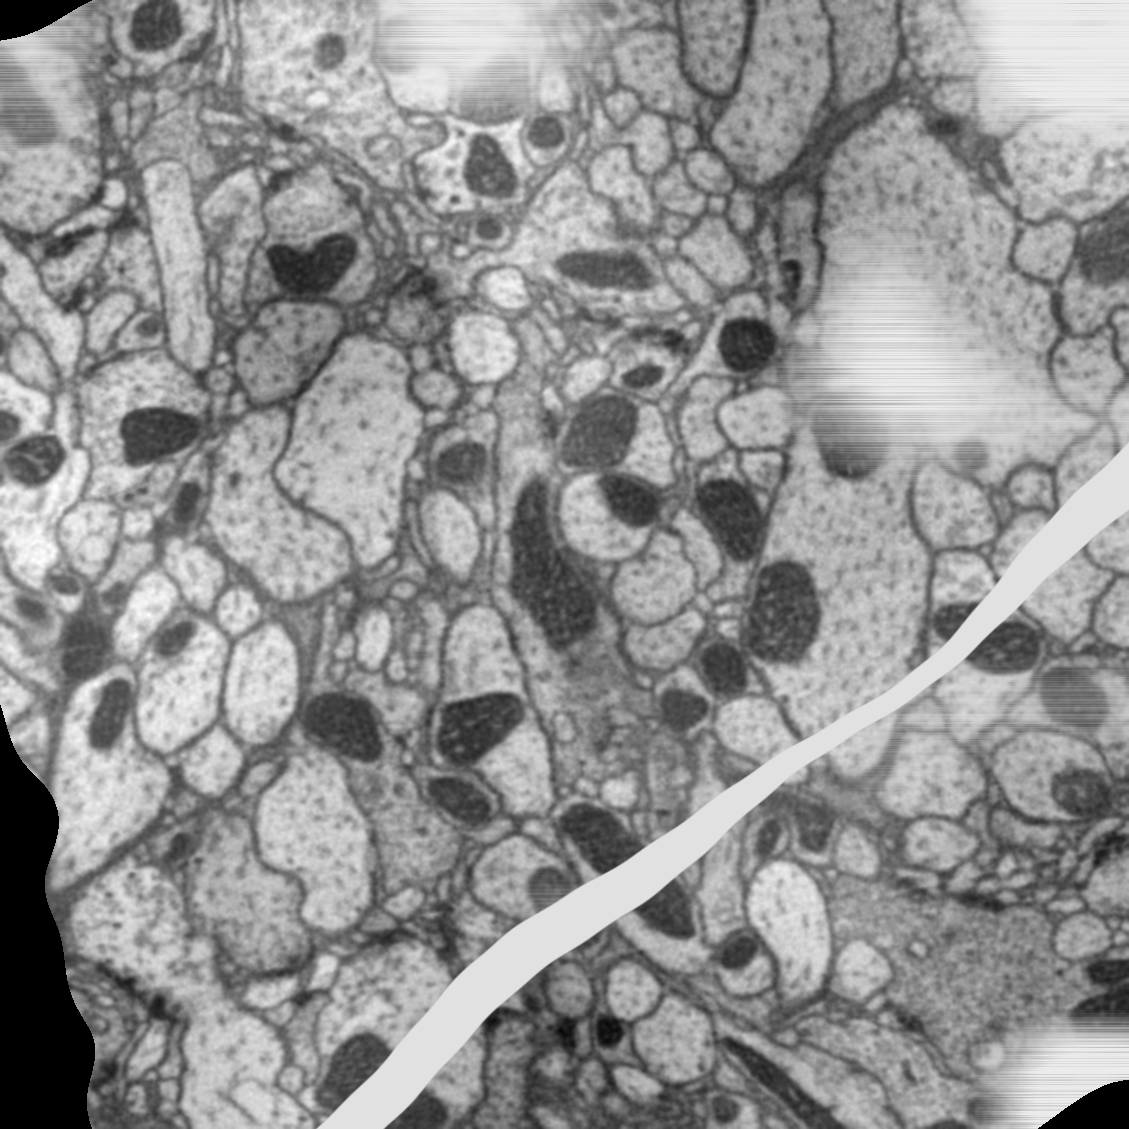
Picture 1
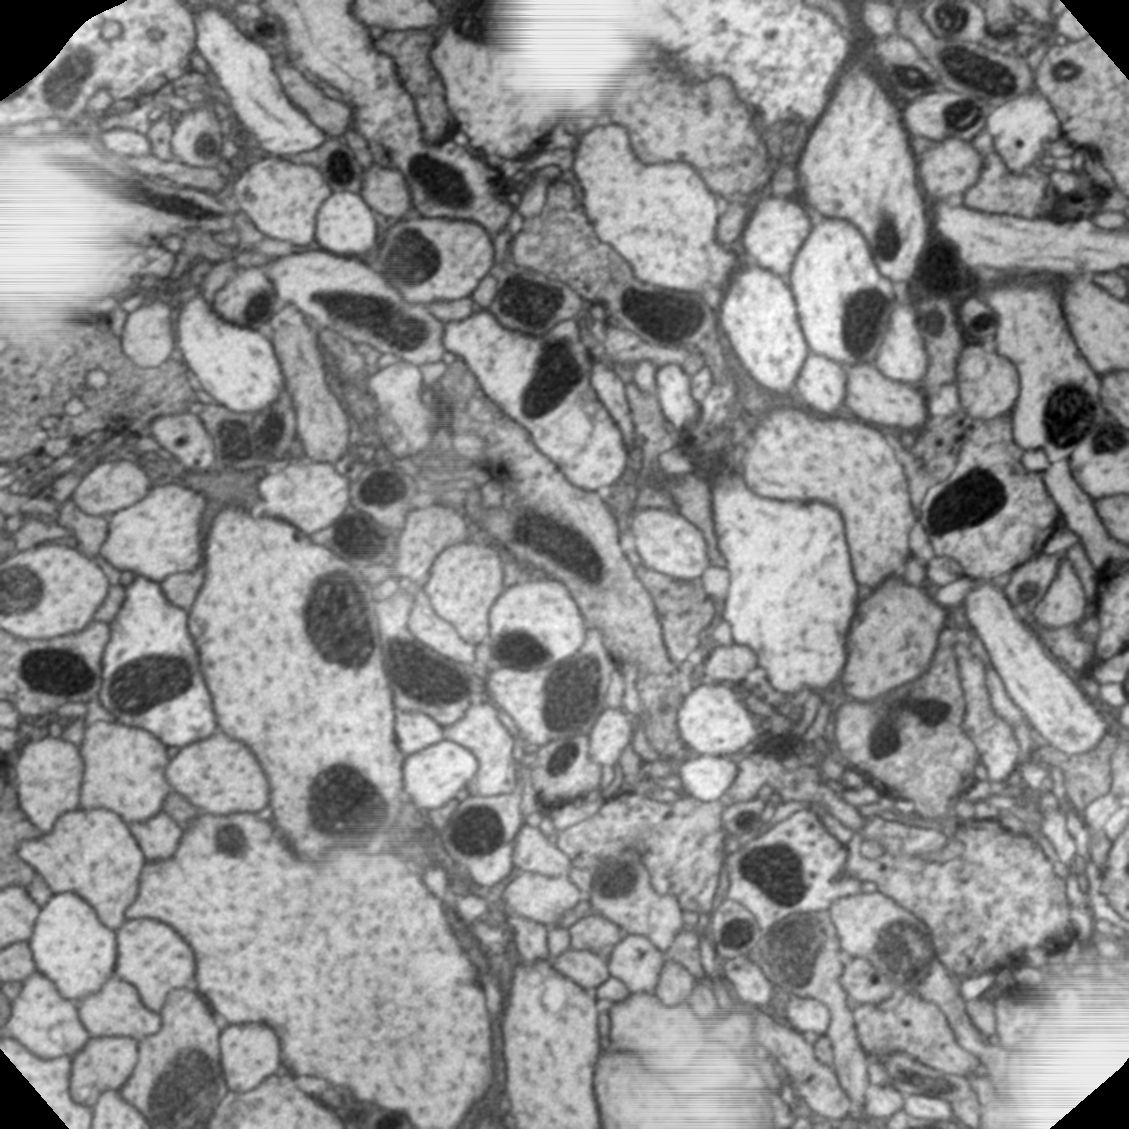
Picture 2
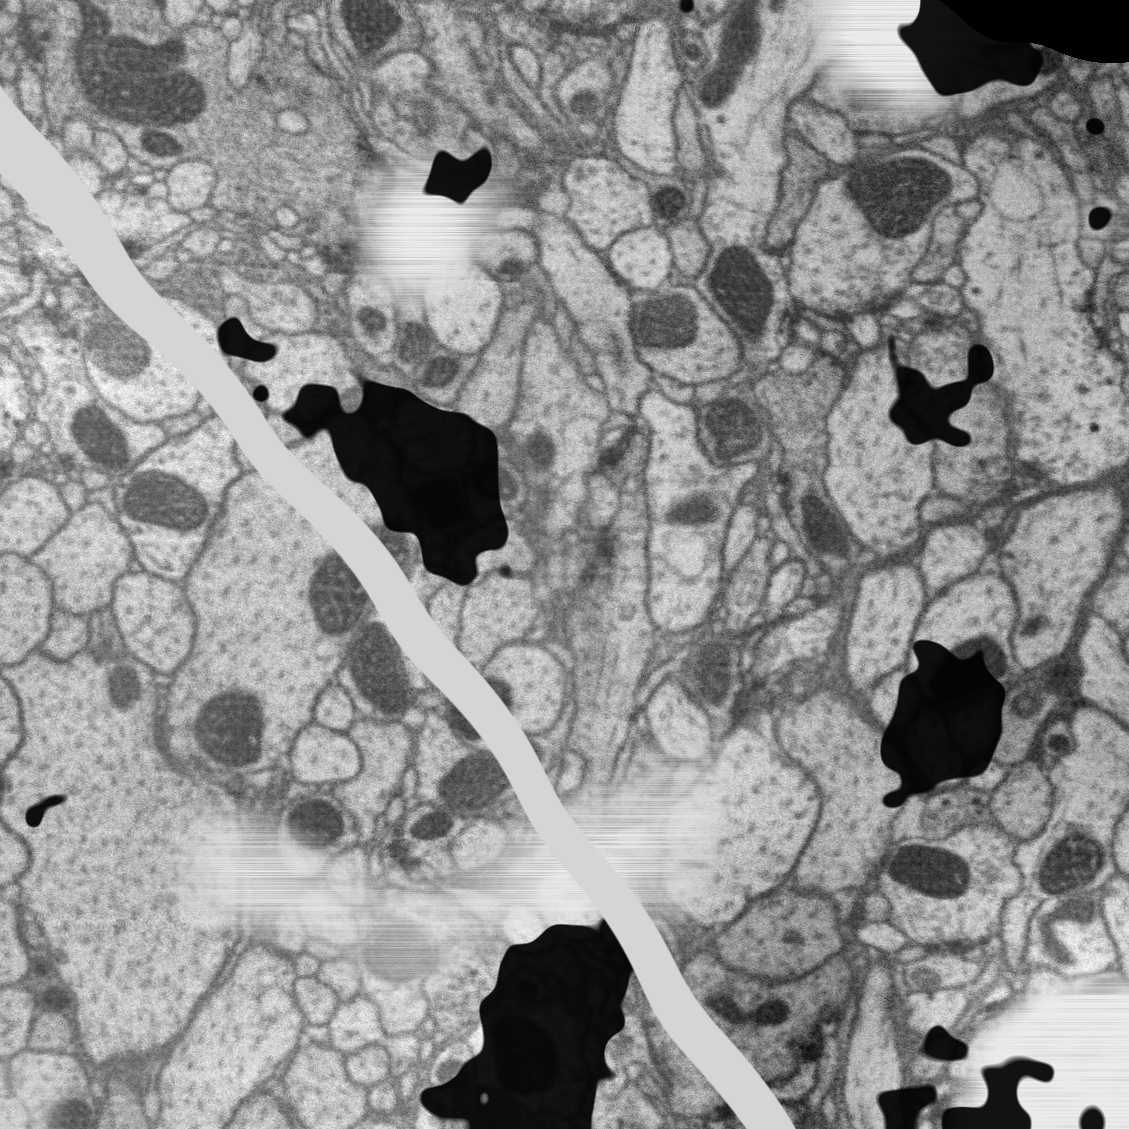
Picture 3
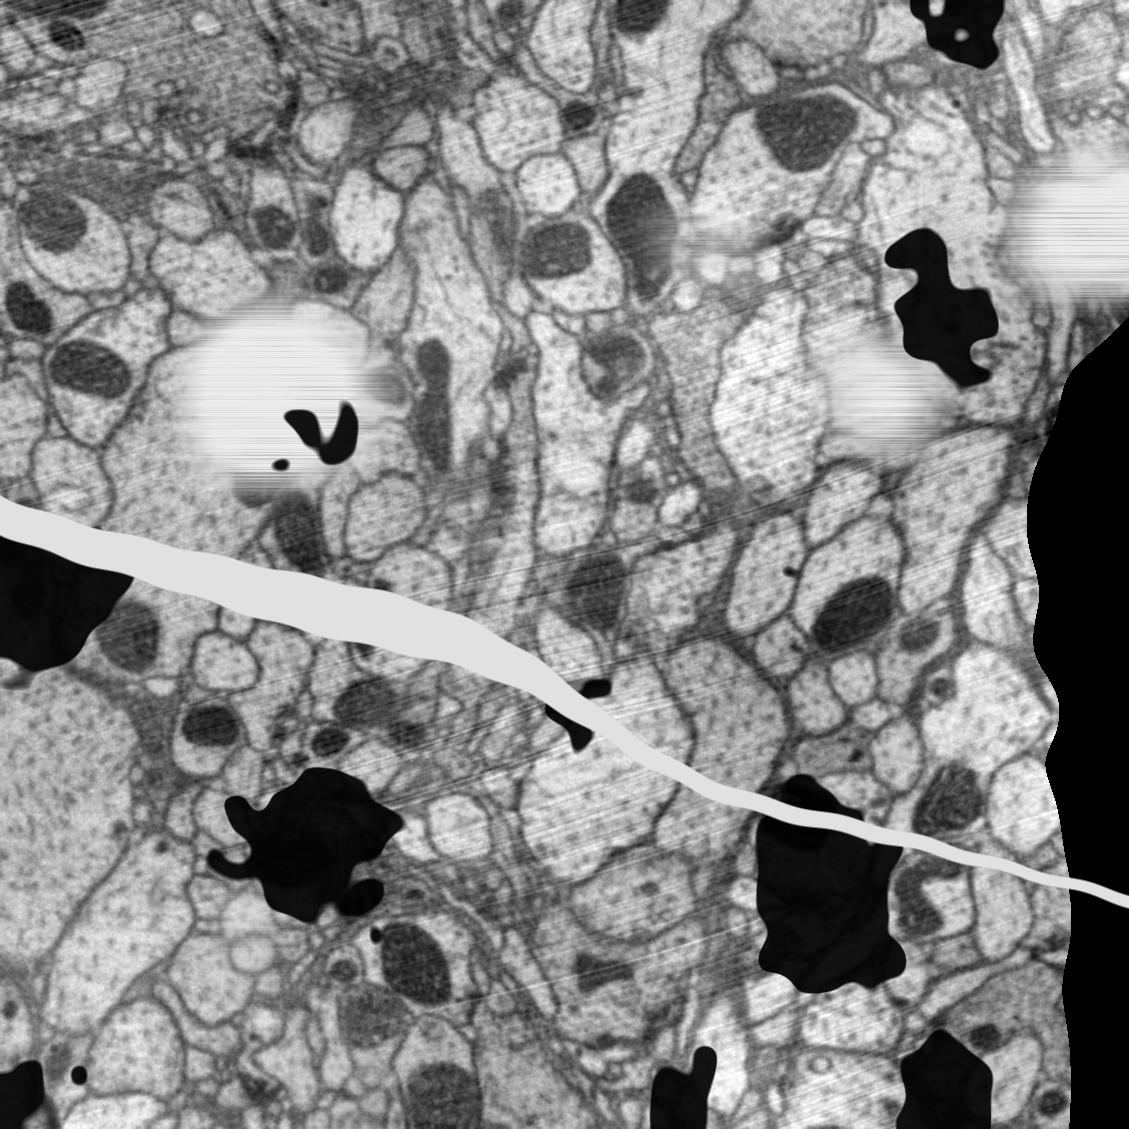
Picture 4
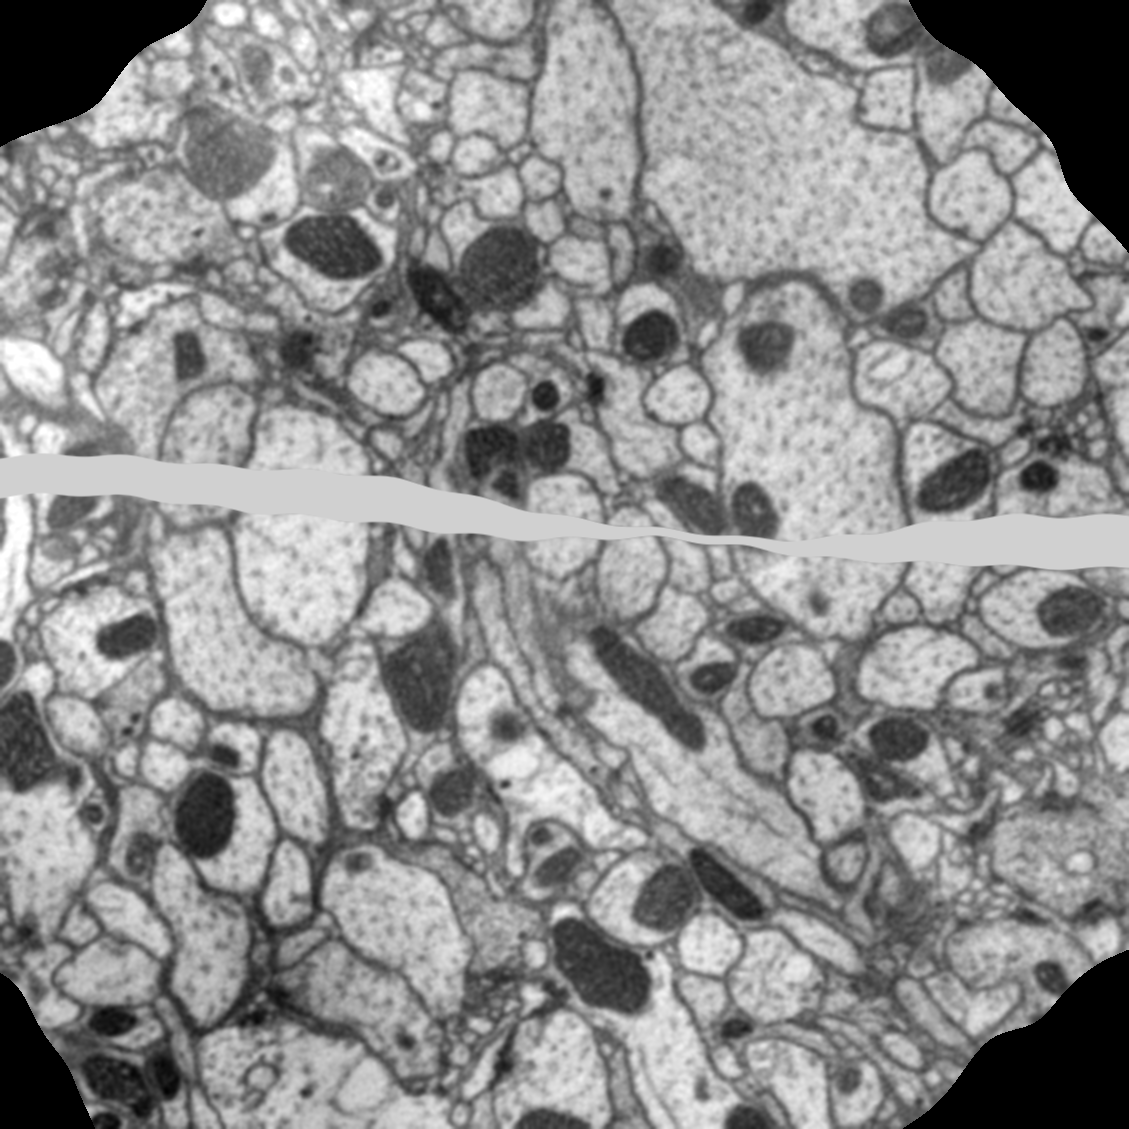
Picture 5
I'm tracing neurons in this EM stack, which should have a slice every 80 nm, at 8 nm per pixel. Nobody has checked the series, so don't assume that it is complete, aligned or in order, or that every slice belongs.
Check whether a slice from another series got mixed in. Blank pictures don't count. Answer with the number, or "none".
none

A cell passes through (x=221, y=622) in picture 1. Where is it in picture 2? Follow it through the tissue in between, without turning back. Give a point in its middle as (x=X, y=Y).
(x=823, y=383)

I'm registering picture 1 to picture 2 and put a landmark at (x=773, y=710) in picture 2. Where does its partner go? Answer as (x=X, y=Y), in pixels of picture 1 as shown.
(x=422, y=323)

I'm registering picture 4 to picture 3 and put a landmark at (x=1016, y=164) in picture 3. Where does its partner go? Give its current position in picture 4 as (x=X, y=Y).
(x=927, y=104)

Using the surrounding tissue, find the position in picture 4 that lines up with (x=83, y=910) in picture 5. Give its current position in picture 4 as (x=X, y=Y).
(x=1011, y=611)

